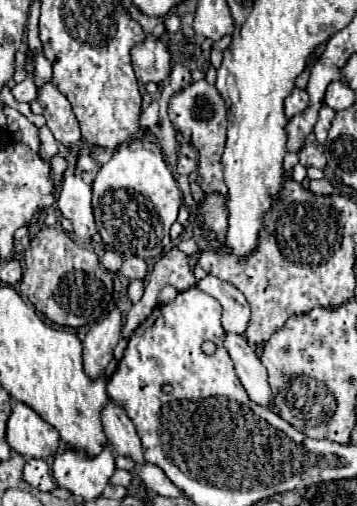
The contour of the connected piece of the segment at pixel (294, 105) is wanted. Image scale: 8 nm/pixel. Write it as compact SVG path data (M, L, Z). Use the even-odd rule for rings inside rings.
M295 88L293 94L285 100L285 114L287 114L287 118L293 118L293 116L301 114L307 106L309 106L309 94L303 90L303 98L301 98L301 90Z

